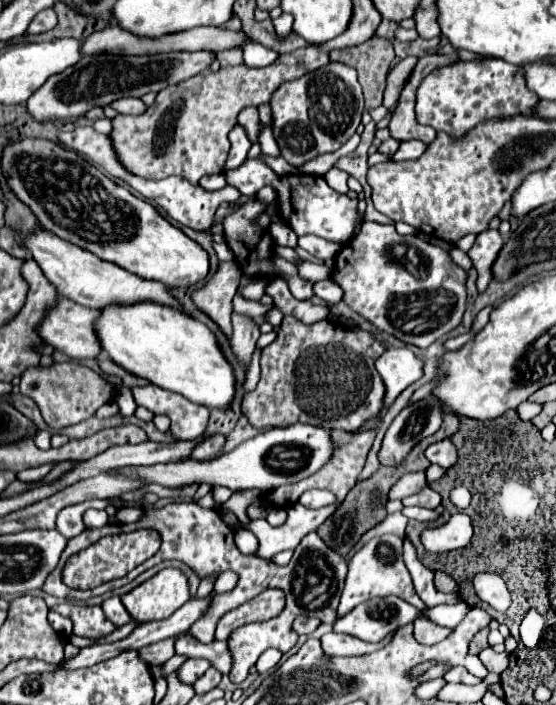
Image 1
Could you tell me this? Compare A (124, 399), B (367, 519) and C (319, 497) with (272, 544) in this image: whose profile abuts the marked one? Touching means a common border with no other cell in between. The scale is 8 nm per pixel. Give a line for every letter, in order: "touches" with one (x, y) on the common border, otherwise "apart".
A: apart
B: touches (329, 516)
C: touches (315, 508)

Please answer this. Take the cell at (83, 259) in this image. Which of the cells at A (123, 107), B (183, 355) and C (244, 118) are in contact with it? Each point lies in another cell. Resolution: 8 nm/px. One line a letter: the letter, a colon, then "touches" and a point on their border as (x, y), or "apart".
A: apart
B: touches (147, 301)
C: apart

